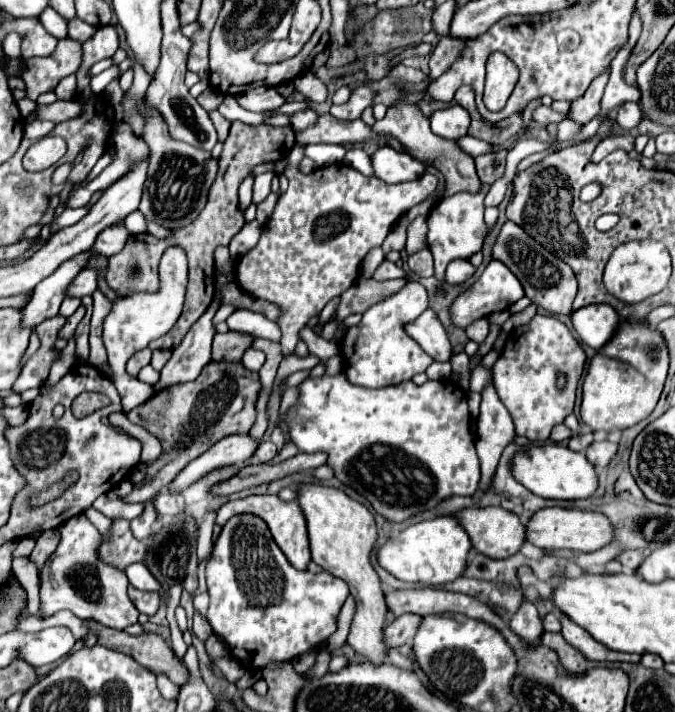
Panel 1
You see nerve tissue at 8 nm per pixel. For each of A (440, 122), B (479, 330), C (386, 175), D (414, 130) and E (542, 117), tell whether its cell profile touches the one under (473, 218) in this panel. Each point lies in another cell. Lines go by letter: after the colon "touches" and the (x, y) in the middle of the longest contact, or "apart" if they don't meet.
A: apart
B: apart
C: apart
D: touches (464, 191)
E: apart

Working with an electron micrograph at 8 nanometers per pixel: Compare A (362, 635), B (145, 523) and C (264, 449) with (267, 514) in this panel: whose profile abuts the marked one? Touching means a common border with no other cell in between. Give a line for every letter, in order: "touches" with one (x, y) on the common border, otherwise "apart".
A: touches (306, 528)
B: apart
C: apart

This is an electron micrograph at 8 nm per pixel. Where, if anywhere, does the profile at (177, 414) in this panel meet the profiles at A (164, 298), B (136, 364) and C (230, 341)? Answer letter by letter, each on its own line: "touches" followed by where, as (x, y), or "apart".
A: touches (140, 404)
B: apart
C: touches (225, 361)

